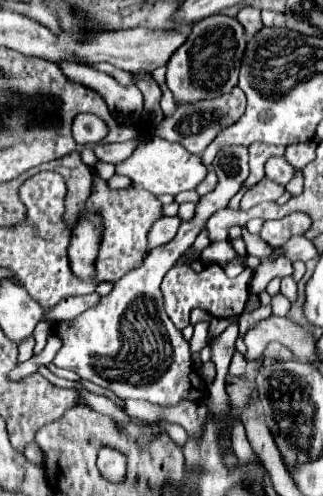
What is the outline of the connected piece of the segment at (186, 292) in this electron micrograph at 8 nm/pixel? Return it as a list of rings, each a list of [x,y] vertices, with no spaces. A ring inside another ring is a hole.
[[[216,263],[206,265],[200,273],[194,273],[188,265],[182,265],[182,267],[176,265],[166,273],[166,279],[162,281],[164,309],[166,309],[168,317],[172,319],[172,323],[176,325],[176,329],[180,329],[180,331],[184,327],[188,327],[188,317],[194,307],[200,307],[214,317],[224,317],[224,319],[238,317],[238,315],[242,315],[246,301],[250,297],[250,291],[248,291],[250,277],[252,277],[252,269],[244,269],[236,279],[228,279],[224,269]]]

